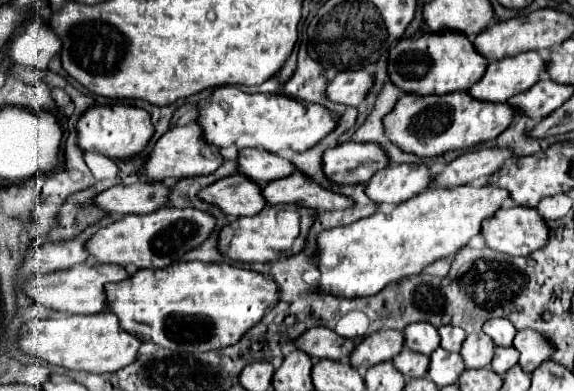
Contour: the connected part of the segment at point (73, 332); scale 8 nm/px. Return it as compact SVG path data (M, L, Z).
M111 311L95 315L59 315L49 319L33 319L21 327L21 351L67 369L81 369L87 373L115 373L139 357L141 339L121 329L119 319Z

